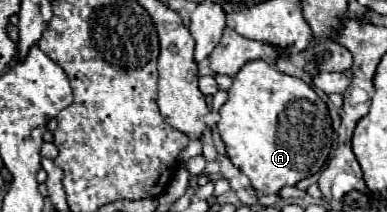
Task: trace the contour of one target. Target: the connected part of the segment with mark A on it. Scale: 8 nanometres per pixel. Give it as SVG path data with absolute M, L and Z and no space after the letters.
M251 61L241 67L229 89L229 99L221 107L219 135L227 147L227 155L235 167L251 181L251 187L261 195L277 195L285 185L297 185L301 179L321 171L333 147L333 127L329 109L313 91L311 85L297 77L289 77L275 69L269 61Z

